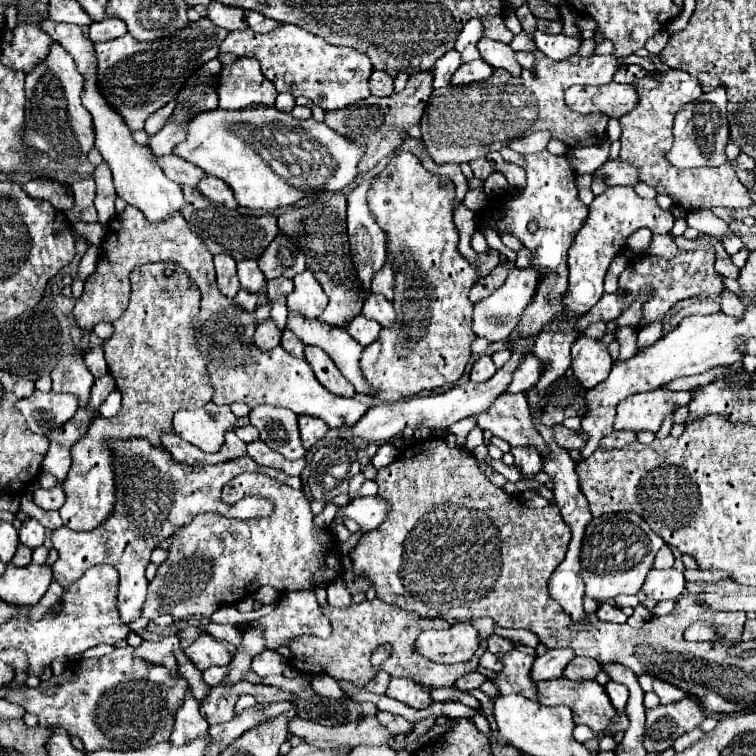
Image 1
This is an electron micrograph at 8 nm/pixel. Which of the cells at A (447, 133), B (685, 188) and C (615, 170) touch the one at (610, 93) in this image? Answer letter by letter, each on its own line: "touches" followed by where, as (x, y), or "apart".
A: touches (580, 112)
B: touches (636, 101)
C: apart

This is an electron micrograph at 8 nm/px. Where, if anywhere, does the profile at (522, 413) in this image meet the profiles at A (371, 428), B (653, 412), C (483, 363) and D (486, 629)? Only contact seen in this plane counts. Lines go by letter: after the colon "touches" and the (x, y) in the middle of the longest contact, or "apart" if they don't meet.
A: touches (492, 404)
B: apart
C: apart
D: apart

